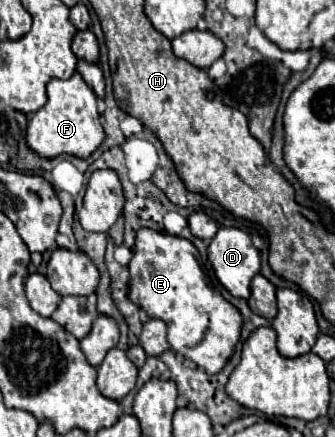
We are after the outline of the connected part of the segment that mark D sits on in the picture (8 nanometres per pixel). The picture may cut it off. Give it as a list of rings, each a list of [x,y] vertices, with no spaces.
[[[220,228],[208,244],[208,260],[218,282],[236,298],[250,298],[250,282],[260,272],[260,256],[250,234],[238,228]]]

